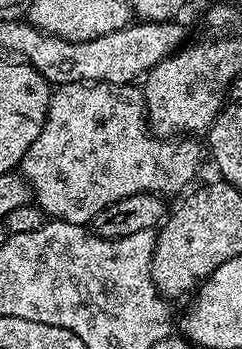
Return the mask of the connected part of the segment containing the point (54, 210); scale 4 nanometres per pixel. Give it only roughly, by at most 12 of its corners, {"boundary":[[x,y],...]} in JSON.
{"boundary":[[70,82],[18,168],[45,217],[171,198],[195,139],[153,134],[135,83]]}

